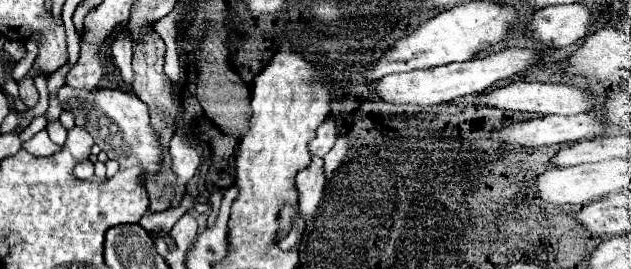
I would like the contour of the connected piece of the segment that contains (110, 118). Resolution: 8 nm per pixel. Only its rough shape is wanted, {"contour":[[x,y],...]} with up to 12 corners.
{"contour":[[63,85],[57,99],[121,167],[157,173],[147,105]]}

